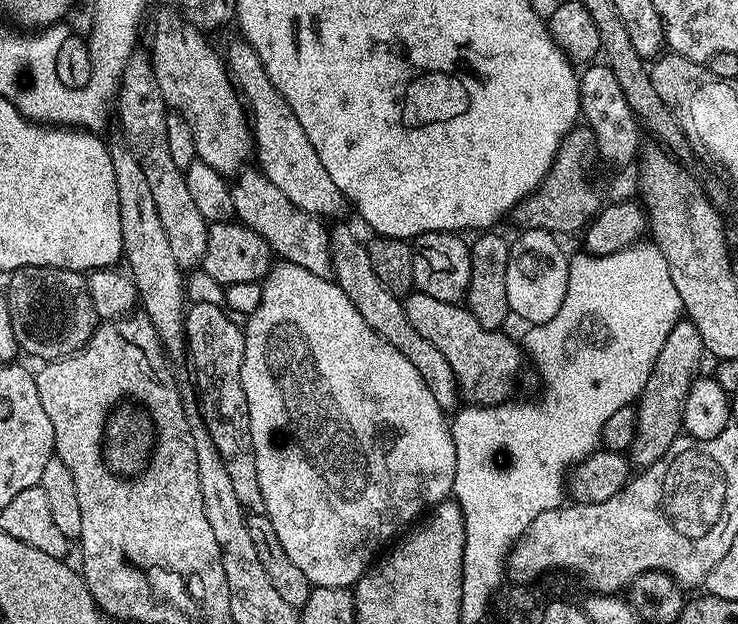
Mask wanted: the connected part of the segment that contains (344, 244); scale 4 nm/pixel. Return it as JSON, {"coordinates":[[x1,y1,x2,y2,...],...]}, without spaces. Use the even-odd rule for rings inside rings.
{"coordinates":[[336,224,331,225,328,234,328,249,332,252,332,276,336,285,340,287,342,294,346,294,346,298,350,298,350,302,354,302,358,314,366,318,366,326,370,326,382,339,390,342,390,346,394,346,394,350,398,350,402,358,414,362,414,370,422,374,422,382,426,382,430,394,434,394,434,402,438,402,445,413,455,413,461,407,462,397,450,362,446,362,446,357,439,352,438,346,426,342,426,338,422,338,422,334,418,334,418,330,410,326,410,318,406,318,401,297,382,286,382,278,374,274,367,243,363,239,360,241,352,233,350,225]]}

